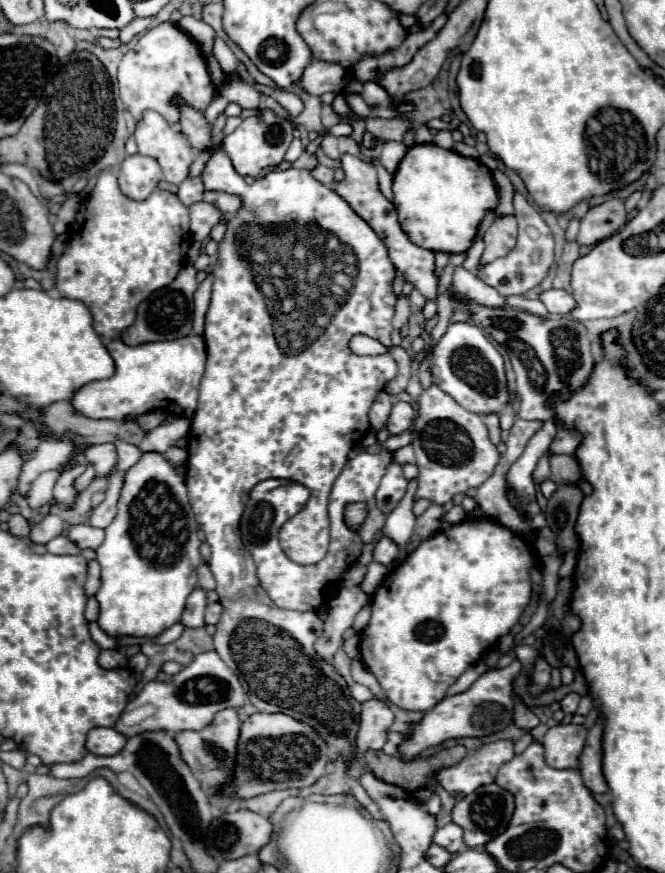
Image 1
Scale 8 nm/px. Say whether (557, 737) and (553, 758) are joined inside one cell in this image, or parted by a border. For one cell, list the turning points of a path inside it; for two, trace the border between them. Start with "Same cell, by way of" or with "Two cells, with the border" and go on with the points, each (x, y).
Same cell, by way of (557, 748)

